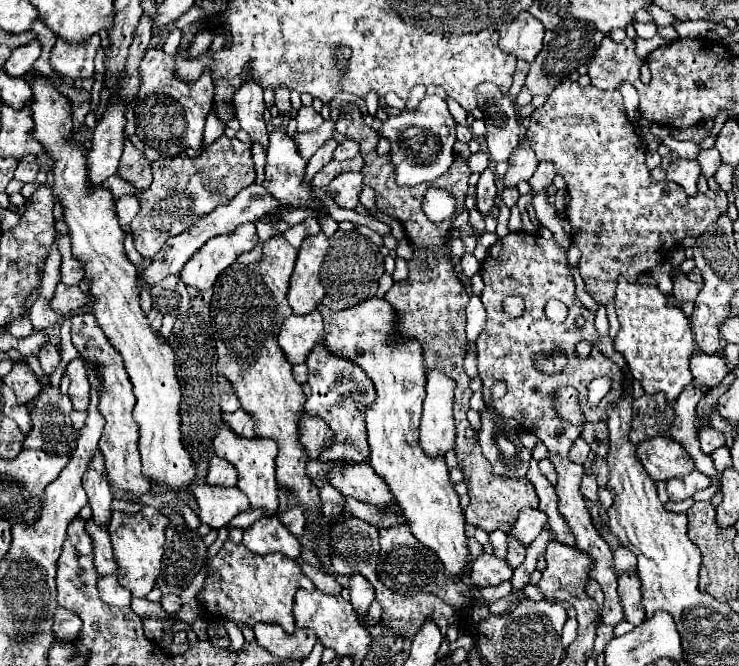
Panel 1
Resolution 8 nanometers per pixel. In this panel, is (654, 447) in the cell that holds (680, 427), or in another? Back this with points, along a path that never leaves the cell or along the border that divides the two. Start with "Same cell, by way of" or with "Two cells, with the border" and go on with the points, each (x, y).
Two cells, with the border (664, 435), (671, 437), (674, 441), (684, 446), (684, 449), (696, 464), (695, 469)

